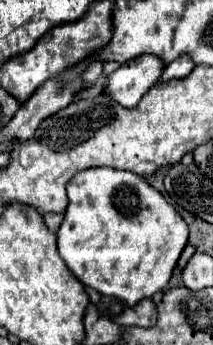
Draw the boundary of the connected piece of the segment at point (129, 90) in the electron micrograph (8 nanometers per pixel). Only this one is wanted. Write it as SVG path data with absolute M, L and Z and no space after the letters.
M154 54L134 58L108 76L108 86L104 92L122 106L134 108L140 98L158 82L164 68L166 64Z

